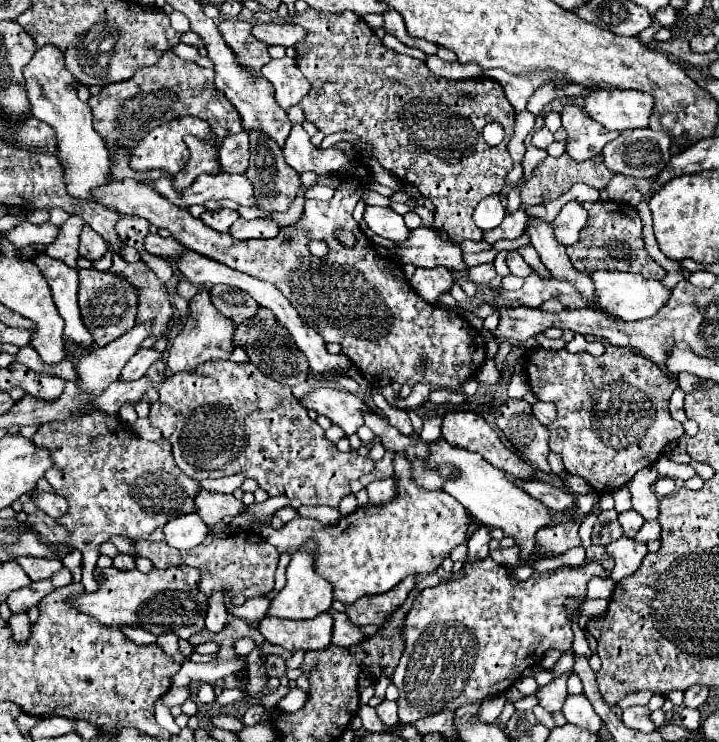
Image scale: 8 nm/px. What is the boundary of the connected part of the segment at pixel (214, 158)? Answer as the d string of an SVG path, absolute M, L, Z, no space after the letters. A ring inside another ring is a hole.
M184 137L184 143L190 151L190 159L186 163L186 167L174 177L174 191L184 191L186 187L190 187L196 177L208 173L208 175L216 175L220 173L220 163L218 163L218 155L214 151L214 145L210 141L200 141L194 137Z

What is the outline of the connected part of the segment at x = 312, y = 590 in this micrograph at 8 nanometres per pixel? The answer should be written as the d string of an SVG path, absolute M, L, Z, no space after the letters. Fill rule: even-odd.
M304 545L298 553L292 555L286 567L286 587L270 601L266 615L298 621L298 619L314 619L316 615L326 613L330 607L332 607L332 585L314 571L314 549L306 549Z

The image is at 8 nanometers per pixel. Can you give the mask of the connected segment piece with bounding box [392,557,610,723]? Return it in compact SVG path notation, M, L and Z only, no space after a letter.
M490 557L476 563L464 563L464 577L452 579L434 589L424 589L414 601L412 611L406 617L404 625L404 655L392 675L392 683L400 691L398 699L398 719L402 723L414 723L418 719L442 713L456 711L460 705L484 701L486 697L506 693L522 671L540 665L540 659L546 649L570 651L572 649L572 627L566 619L564 601L572 597L586 597L586 583L594 577L608 579L610 573L600 567L600 563L586 559L578 567L560 567L548 573L532 573L530 579L514 579L502 565Z

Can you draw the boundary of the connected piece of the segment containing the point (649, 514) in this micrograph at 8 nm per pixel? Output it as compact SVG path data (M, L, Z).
M648 467L644 471L640 471L630 483L630 493L632 493L632 503L634 509L644 517L644 519L656 519L658 517L658 497L654 495L652 485L658 479L658 471L656 467Z

